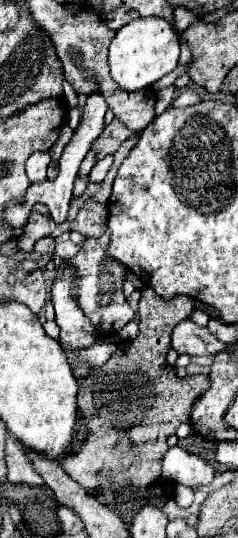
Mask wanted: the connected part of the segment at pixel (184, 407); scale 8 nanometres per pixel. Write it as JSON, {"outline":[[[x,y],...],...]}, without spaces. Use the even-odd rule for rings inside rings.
{"outline":[[[143,287],[139,301],[139,335],[117,347],[107,365],[93,369],[97,371],[93,377],[89,373],[87,377],[77,379],[77,405],[89,435],[77,453],[63,457],[59,463],[83,489],[99,489],[101,485],[109,485],[111,489],[127,485],[147,487],[159,479],[159,459],[170,448],[165,439],[173,435],[179,423],[189,419],[191,403],[197,399],[197,393],[209,387],[207,375],[187,375],[177,379],[175,369],[169,367],[165,359],[171,347],[169,339],[173,327],[187,319],[193,307],[191,297],[177,295],[173,299],[163,299],[155,295],[151,287]],[[121,437],[137,443],[141,455],[121,455],[115,449],[115,441]]]}

